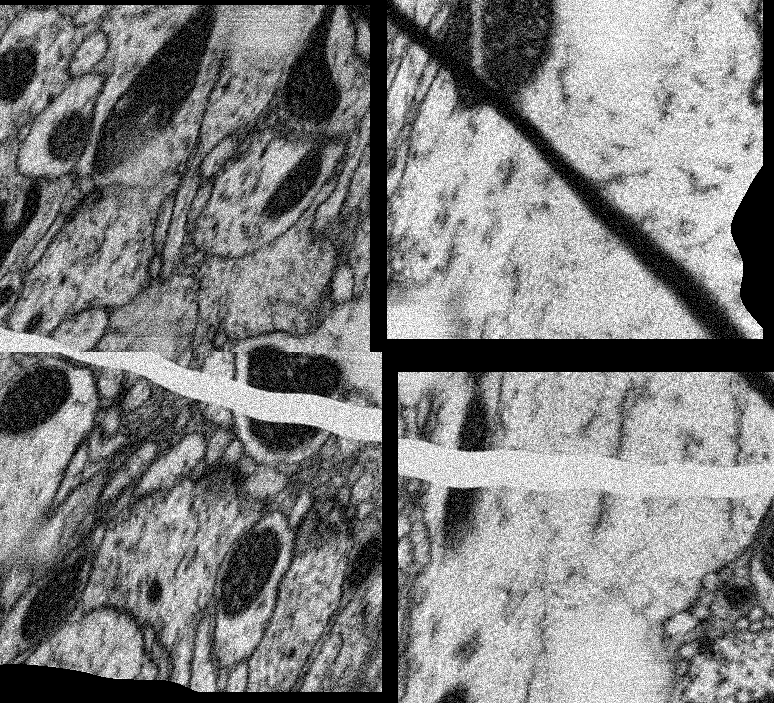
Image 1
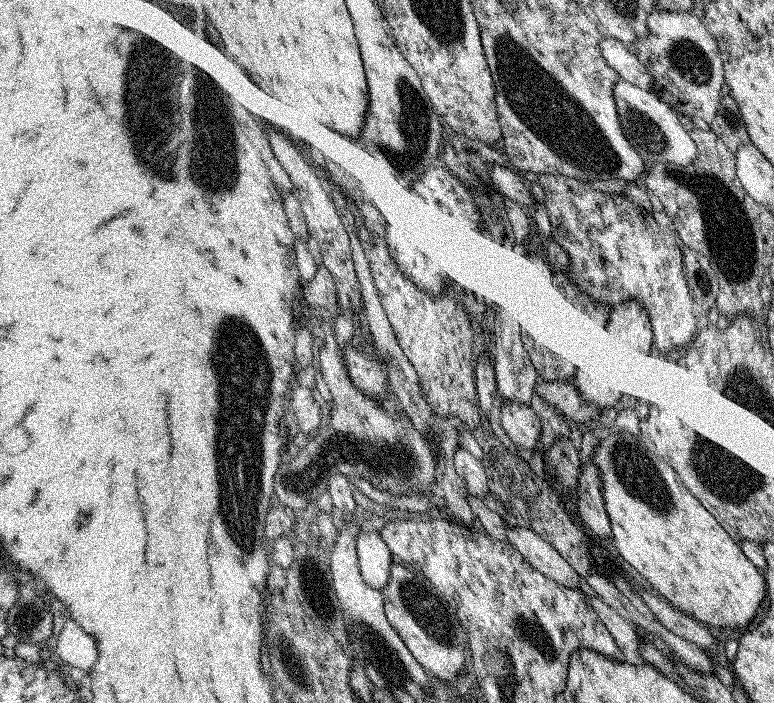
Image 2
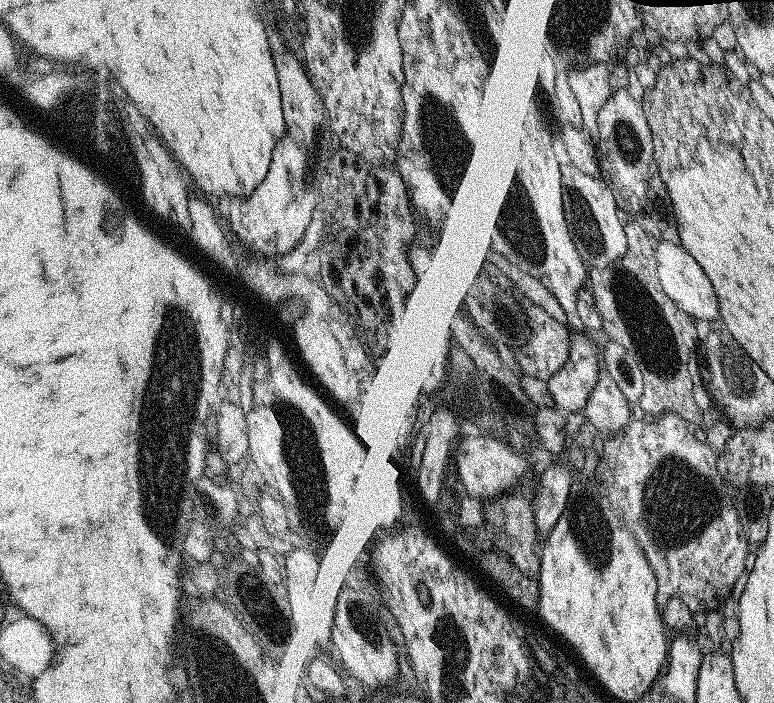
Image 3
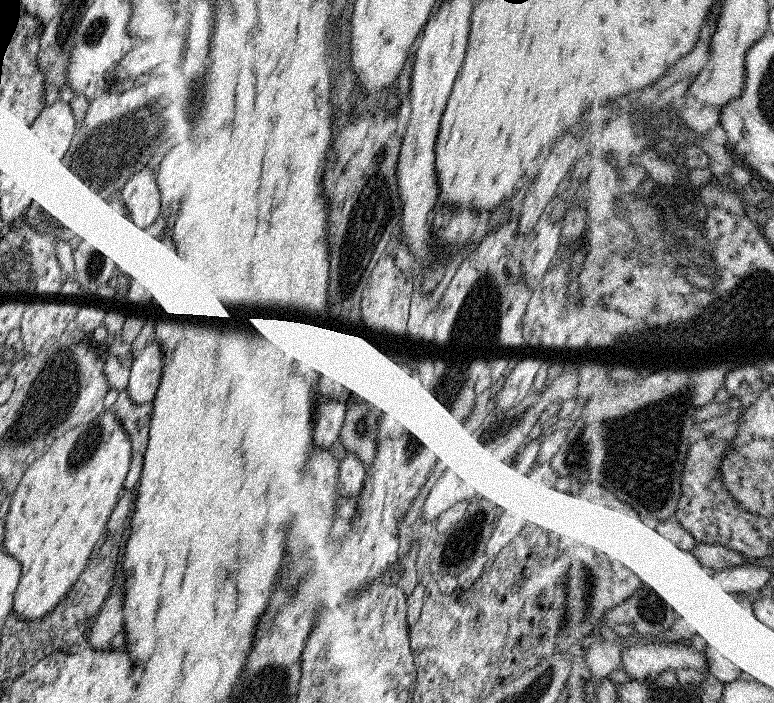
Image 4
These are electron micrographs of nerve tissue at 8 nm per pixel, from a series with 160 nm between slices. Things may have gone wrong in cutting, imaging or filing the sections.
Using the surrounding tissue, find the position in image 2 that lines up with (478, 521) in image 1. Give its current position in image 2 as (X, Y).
(238, 509)

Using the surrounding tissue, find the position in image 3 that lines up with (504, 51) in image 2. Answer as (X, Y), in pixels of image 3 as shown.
(433, 102)

